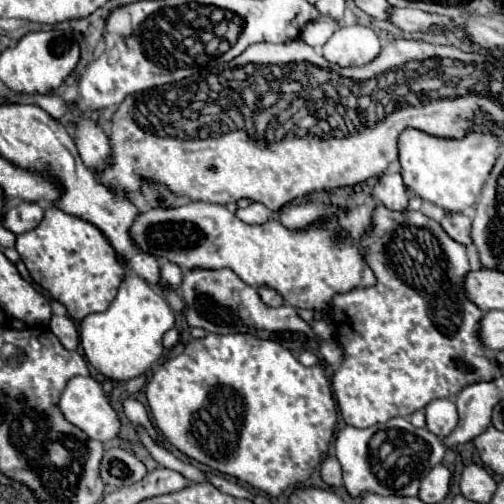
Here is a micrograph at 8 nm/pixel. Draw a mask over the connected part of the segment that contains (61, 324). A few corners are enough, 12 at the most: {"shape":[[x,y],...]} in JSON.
{"shape":[[51,317],[49,329],[69,351],[77,349],[79,333],[69,317]]}

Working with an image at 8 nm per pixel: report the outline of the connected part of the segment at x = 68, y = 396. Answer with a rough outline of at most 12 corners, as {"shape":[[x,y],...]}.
{"shape":[[91,375],[73,377],[59,399],[69,423],[91,439],[121,431],[115,407]]}

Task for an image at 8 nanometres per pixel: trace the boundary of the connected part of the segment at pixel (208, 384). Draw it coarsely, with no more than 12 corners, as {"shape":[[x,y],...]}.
{"shape":[[207,333],[145,385],[183,455],[271,497],[327,455],[322,364]]}

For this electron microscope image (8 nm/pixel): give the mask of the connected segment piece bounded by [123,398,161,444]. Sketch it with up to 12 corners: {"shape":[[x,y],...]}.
{"shape":[[127,398],[123,410],[135,425],[147,429],[160,444],[157,429],[150,423],[147,409],[138,400]]}

